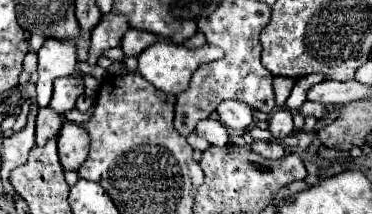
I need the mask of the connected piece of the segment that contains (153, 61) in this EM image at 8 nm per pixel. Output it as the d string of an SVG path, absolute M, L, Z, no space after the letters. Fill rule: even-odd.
M156 42L152 46L148 46L140 56L138 56L138 70L140 74L154 84L158 90L166 92L166 94L174 94L178 96L180 92L184 92L188 88L190 76L192 72L206 64L206 62L214 62L216 58L222 58L222 50L218 46L202 46L196 50L190 50L186 46L176 46L176 44L168 44L168 42Z

